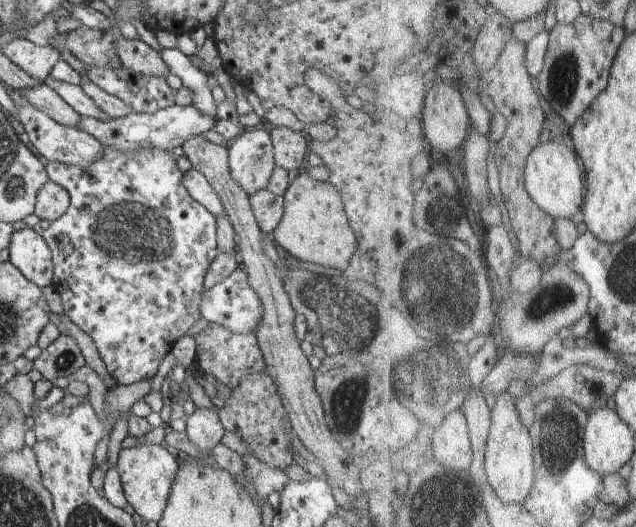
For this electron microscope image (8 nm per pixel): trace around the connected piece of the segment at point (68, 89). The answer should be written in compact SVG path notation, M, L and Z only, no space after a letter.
M52 75L46 76L43 83L56 91L56 93L81 116L98 118L101 120L108 119L107 114L97 106L95 101L90 99L90 96L84 93L81 86L54 79Z

